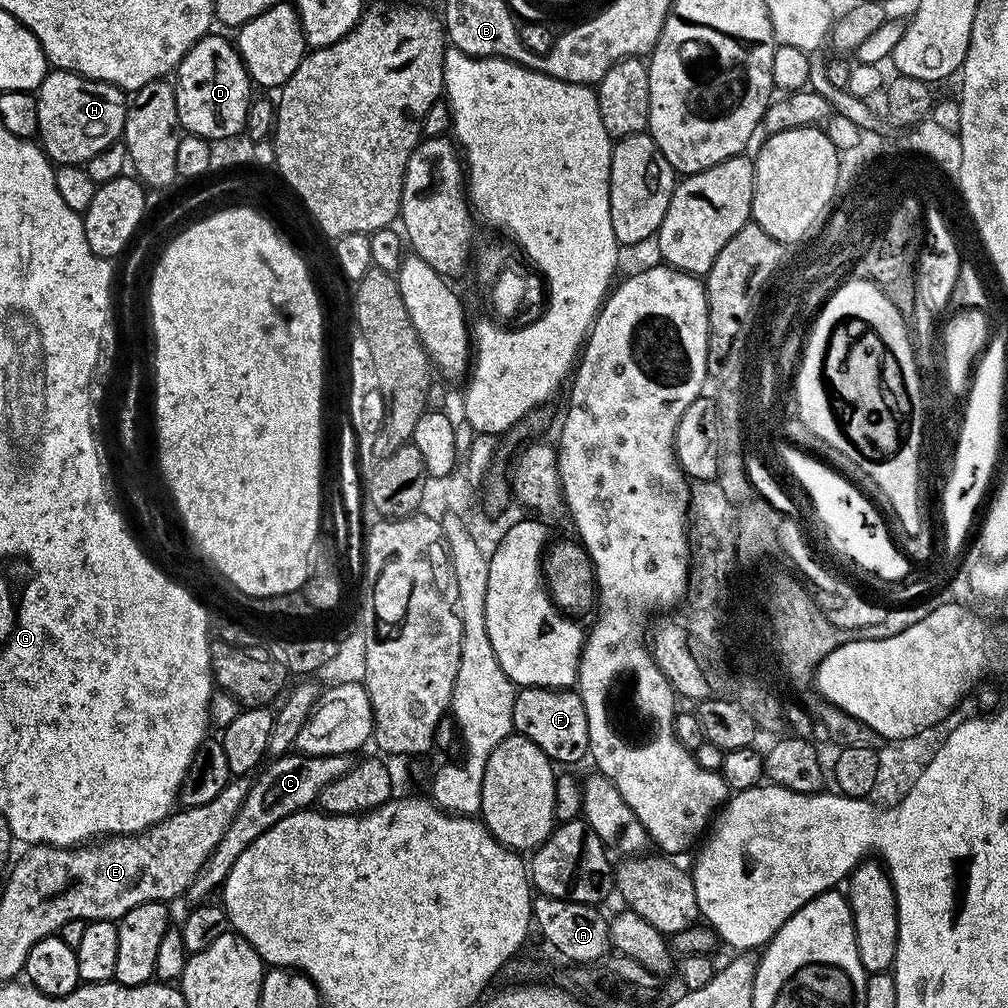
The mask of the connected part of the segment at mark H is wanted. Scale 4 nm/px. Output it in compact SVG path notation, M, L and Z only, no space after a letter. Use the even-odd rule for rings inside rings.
M52 70L34 95L38 102L38 140L48 159L57 165L87 165L94 154L123 137L129 101L112 84L88 80L76 72Z

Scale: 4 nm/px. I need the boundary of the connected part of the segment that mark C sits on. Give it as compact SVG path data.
M285 754L275 757L271 761L272 765L269 763L252 780L250 790L242 802L238 814L234 814L234 822L230 822L230 830L226 830L226 834L222 834L222 842L218 842L218 846L214 846L214 854L210 854L210 858L206 858L206 862L202 862L202 870L198 870L194 882L190 882L186 893L189 905L205 903L211 897L208 895L215 888L217 891L223 885L234 862L238 862L238 858L242 858L242 850L246 850L250 846L250 842L254 842L262 834L266 834L266 830L270 830L270 826L282 822L282 818L315 805L320 799L320 791L330 782L334 782L334 778L342 778L342 774L346 774L352 769L354 763L351 755L292 755Z

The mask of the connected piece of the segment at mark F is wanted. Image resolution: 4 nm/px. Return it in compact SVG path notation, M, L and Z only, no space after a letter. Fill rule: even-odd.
M521 687L514 698L512 730L515 735L530 738L557 765L576 764L589 755L590 726L586 722L586 706L579 691L572 688Z

